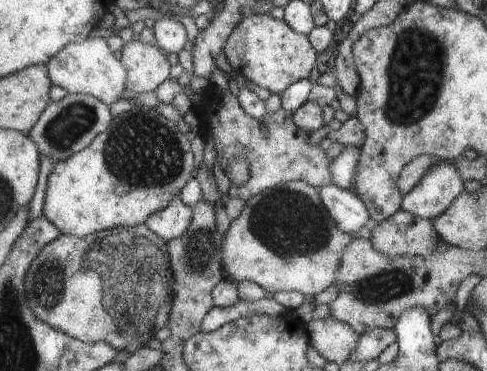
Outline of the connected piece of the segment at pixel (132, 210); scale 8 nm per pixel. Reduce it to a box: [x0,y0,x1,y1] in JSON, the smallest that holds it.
[43,107,194,238]

